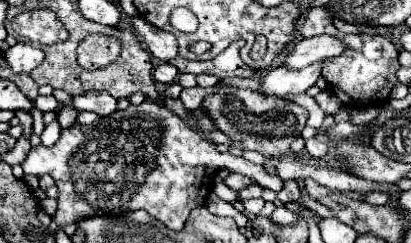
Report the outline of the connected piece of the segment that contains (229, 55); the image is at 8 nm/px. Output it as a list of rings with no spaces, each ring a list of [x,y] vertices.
[[[230,46],[228,50],[224,50],[222,54],[218,54],[214,60],[210,62],[190,62],[184,60],[182,56],[176,56],[170,60],[172,66],[178,66],[178,72],[190,72],[190,74],[214,74],[220,80],[230,78],[230,76],[238,76],[238,78],[254,78],[256,72],[250,70],[238,56],[238,50],[234,50],[234,46]]]

